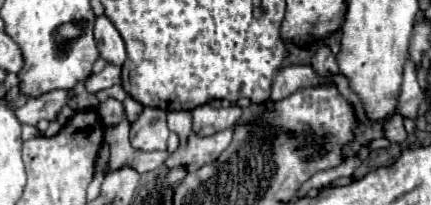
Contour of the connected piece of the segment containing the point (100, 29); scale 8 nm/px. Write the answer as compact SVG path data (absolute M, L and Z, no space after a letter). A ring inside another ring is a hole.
M98 17L94 25L94 39L100 51L100 57L104 57L112 65L122 65L126 59L126 47L124 41L114 27L114 23L108 17Z

